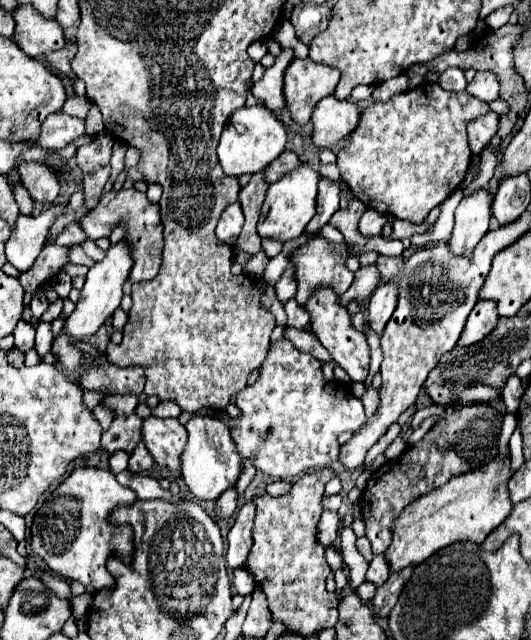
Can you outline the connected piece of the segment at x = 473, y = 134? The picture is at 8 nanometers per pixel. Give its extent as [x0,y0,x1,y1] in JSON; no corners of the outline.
[468,112,498,154]

